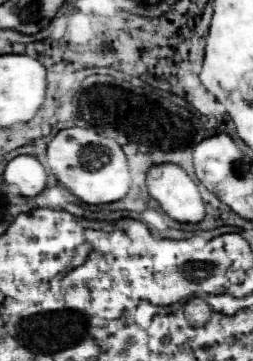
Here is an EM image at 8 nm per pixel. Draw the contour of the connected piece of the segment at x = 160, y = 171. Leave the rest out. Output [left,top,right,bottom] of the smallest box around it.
[148,164,204,224]

